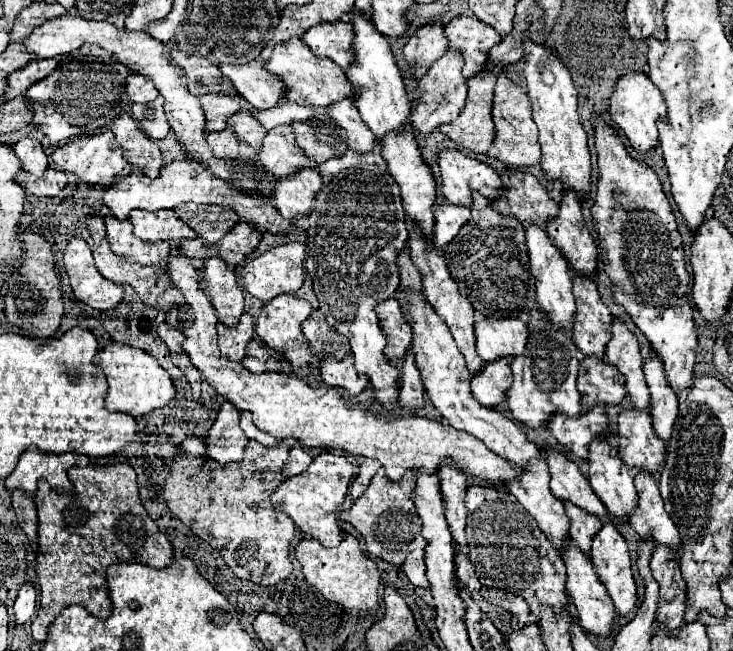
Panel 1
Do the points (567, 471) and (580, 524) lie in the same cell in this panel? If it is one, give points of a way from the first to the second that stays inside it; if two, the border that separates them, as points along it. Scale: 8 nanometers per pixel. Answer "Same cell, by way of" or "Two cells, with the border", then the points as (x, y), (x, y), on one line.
Two cells, with the border (564, 501), (572, 502), (581, 510), (585, 510), (587, 514), (597, 516), (597, 518), (600, 518), (604, 523)

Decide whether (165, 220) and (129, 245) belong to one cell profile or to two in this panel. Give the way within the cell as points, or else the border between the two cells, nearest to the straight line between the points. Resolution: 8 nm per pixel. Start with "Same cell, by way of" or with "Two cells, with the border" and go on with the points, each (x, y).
Two cells, with the border (128, 219), (134, 223), (134, 233), (137, 238), (147, 242), (164, 240), (170, 241), (173, 244)

